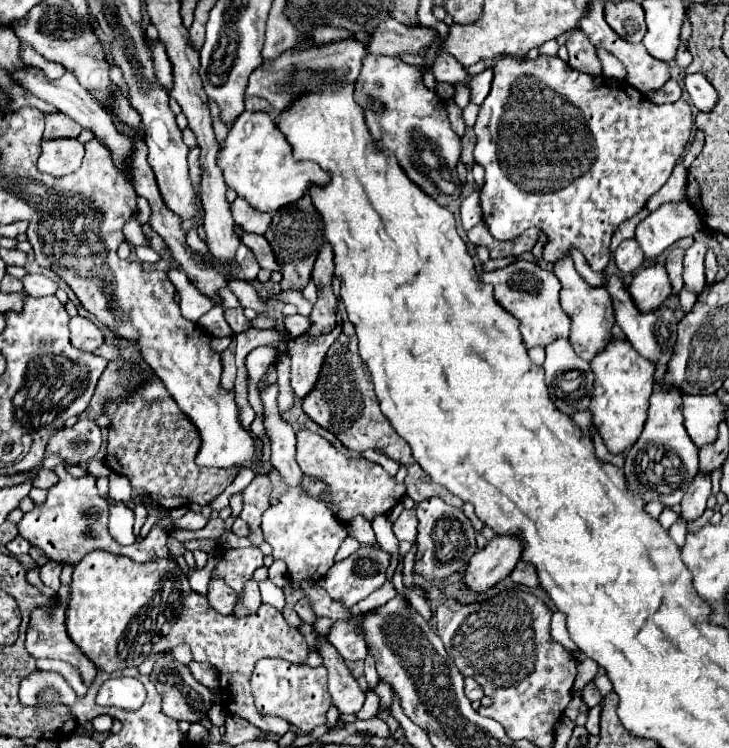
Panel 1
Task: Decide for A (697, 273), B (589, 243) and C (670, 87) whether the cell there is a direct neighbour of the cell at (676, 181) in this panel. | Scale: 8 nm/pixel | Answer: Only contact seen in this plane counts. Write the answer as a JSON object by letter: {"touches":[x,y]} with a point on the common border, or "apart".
{"A":"apart","B":{"touches":[663,185]},"C":"apart"}

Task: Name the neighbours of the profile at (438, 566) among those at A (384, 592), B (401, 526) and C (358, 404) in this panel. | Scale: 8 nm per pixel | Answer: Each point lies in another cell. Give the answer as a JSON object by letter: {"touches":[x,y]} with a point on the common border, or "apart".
{"A":"apart","B":{"touches":[417,524]},"C":{"touches":[424,498]}}

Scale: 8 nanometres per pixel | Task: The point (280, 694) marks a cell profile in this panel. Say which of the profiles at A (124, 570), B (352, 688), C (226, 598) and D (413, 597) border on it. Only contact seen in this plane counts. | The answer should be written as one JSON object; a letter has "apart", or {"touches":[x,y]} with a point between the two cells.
{"A":{"touches":[252,692]},"B":{"touches":[327,683]},"C":"apart","D":"apart"}

